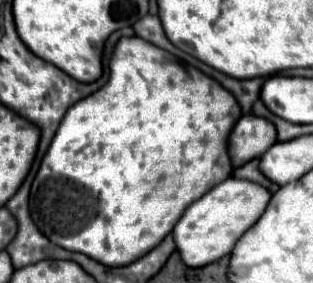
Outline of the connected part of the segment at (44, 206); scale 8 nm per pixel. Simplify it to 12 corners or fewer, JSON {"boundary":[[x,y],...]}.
{"boundary":[[121,38],[29,212],[127,266],[231,176],[237,100]]}

